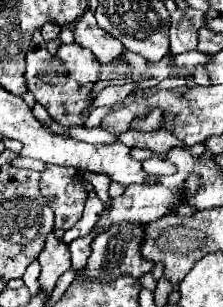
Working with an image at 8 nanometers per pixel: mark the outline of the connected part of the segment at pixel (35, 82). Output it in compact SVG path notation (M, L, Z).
M40 30L34 32L32 42L30 42L30 50L26 54L26 86L34 94L36 102L40 102L58 124L62 124L62 126L70 126L70 124L84 126L84 122L80 120L80 110L92 100L90 98L92 84L86 84L80 88L78 82L66 82L64 64L58 56L48 54L46 42L40 36Z

